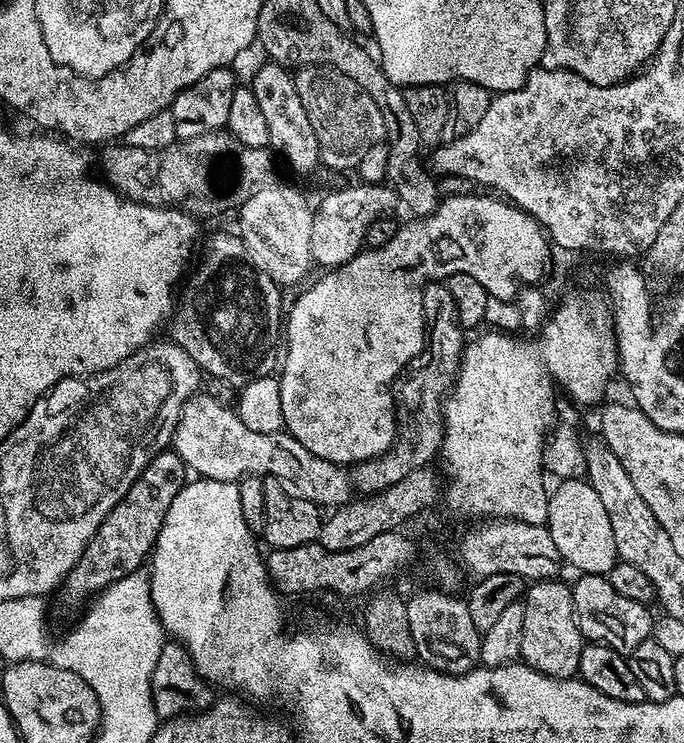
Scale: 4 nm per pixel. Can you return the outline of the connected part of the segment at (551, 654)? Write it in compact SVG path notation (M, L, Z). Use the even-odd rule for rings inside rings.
M560 578L537 580L527 589L522 603L524 617L522 618L522 650L520 655L523 663L544 676L553 676L555 680L567 680L575 677L580 670L580 655L586 641L576 621L571 587L567 583L564 585Z

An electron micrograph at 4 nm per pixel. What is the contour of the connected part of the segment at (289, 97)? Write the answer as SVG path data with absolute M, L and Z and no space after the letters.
M264 62L253 74L250 87L254 98L258 98L258 106L262 109L266 127L270 130L269 145L277 153L280 151L285 162L296 172L312 172L316 167L319 169L322 164L320 147L314 138L314 126L310 126L310 118L306 118L302 98L298 98L295 75L283 64Z

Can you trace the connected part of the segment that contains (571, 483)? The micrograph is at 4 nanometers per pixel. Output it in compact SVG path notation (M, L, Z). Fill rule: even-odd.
M566 478L563 479L556 490L555 488L549 493L548 497L548 518L546 527L551 537L554 539L554 544L558 548L561 559L576 568L578 572L585 575L603 575L606 576L618 562L618 552L612 525L606 513L602 500L593 486L582 478Z

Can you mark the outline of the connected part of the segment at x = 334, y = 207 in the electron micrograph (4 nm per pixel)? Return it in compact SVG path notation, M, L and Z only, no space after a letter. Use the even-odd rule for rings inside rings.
M361 183L360 188L344 188L341 192L332 192L320 205L315 205L312 214L312 233L310 234L310 254L317 265L325 264L325 269L331 270L339 265L353 260L365 247L364 235L368 232L368 227L380 216L383 208L388 208L394 204L394 196L387 187L379 184Z

